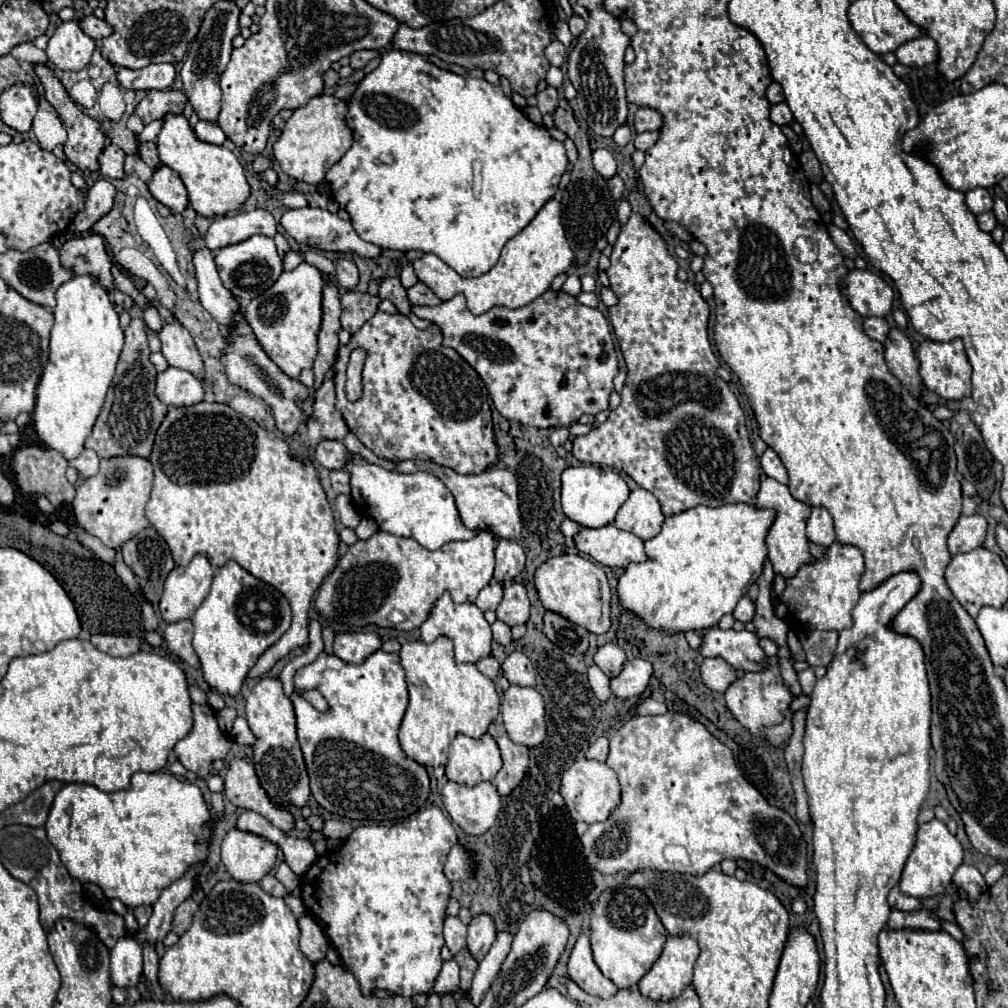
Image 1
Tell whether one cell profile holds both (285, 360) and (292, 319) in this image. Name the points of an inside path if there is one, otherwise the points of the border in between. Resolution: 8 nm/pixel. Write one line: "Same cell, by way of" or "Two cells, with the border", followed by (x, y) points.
Same cell, by way of (293, 356), (289, 345)

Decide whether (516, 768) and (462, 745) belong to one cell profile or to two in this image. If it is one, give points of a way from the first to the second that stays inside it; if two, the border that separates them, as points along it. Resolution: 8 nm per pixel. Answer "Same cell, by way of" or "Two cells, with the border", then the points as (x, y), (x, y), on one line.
Two cells, with the border (487, 733), (490, 733), (490, 736), (498, 744), (503, 760), (503, 766), (493, 781)

